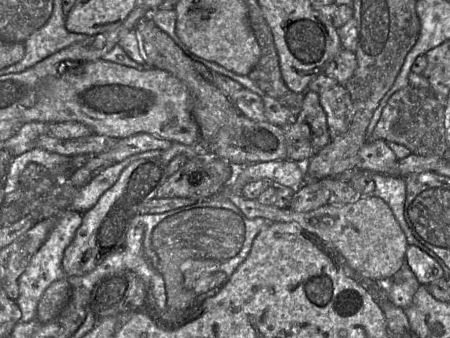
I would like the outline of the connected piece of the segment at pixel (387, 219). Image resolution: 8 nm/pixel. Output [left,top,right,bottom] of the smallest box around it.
[227,193,409,283]

